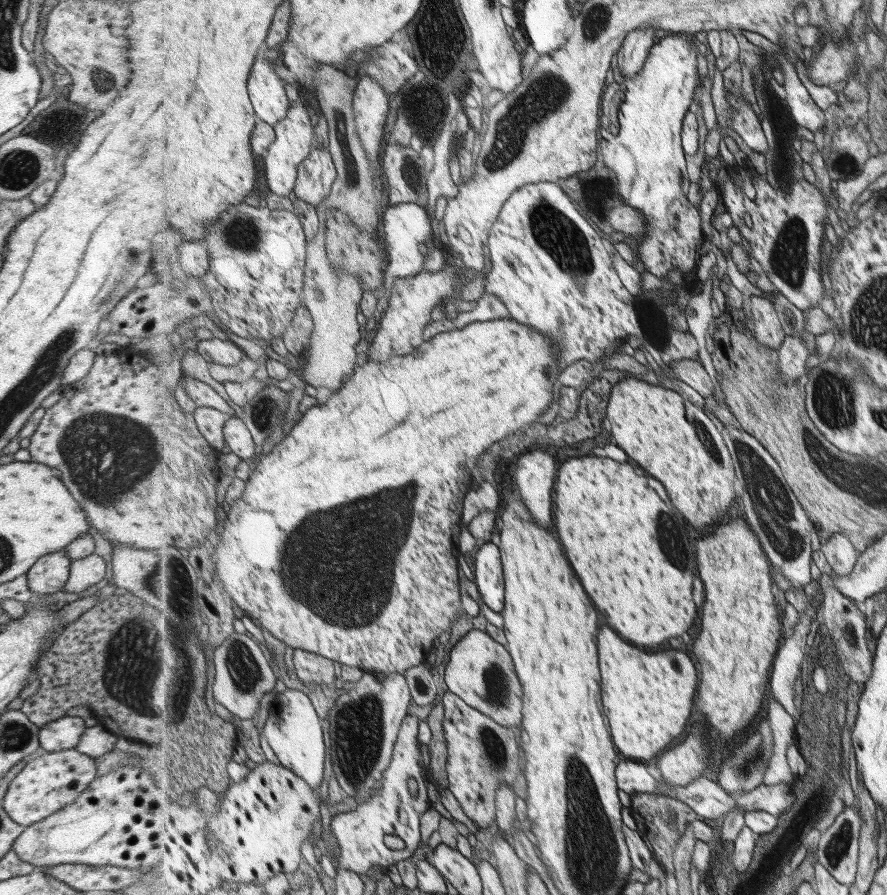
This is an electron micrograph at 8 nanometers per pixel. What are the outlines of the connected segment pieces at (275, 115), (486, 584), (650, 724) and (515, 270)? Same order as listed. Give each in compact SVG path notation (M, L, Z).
M263 52L260 53L250 75L250 98L258 118L273 127L289 113L291 102L285 92L285 83L275 72L273 62L269 64Z
M480 544L475 556L474 574L482 599L496 617L505 611L505 576L497 544Z
M607 626L599 632L599 658L603 668L603 704L607 704L605 713L618 750L635 760L653 760L661 756L675 738L683 734L691 718L700 677L693 660L679 650L645 653L639 646L627 644Z
M549 182L526 184L518 191L515 191L503 205L502 212L499 213L499 219L495 222L491 231L489 244L492 267L490 269L491 274L485 276L487 278L485 290L487 290L489 294L498 296L507 305L507 308L510 310L509 314L511 319L541 331L552 340L554 352L558 356L557 364L562 371L570 364L579 360L588 360L592 363L601 361L605 356L605 350L607 350L609 346L626 341L629 336L638 336L637 338L644 339L643 336L645 336L645 334L643 334L639 314L637 314L637 308L635 308L634 294L631 294L631 291L625 288L621 277L618 275L606 241L601 238L599 230L591 226L591 224L583 218L583 214L581 214L581 212L577 210L577 206L571 202L571 198L565 194L565 190L561 190L557 184Z

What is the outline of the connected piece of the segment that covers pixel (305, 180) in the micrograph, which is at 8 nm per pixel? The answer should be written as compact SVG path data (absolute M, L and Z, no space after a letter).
M315 144L311 148L311 156L299 167L294 192L298 198L317 208L331 194L336 180L337 168L331 152L319 149Z

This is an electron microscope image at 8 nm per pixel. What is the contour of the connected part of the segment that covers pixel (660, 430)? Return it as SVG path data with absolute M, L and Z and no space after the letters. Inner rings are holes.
M635 377L617 382L611 390L613 396L607 416L611 420L611 432L617 446L665 484L677 510L683 512L683 516L687 516L687 520L697 528L723 518L725 512L732 516L733 500L738 496L736 470L727 470L719 462L711 437L702 425L696 421L693 426L687 420L685 398L673 389L651 385Z

